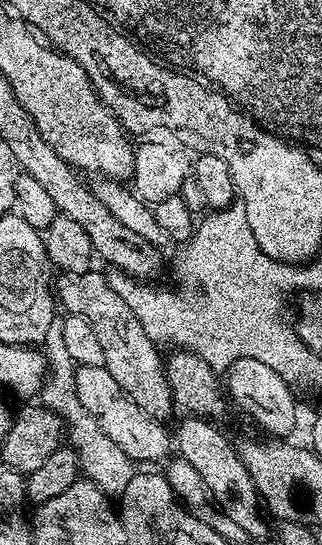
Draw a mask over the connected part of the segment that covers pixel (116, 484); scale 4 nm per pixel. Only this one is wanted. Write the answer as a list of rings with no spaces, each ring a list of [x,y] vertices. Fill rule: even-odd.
[[[56,322],[53,326],[49,326],[49,334],[45,334],[41,348],[45,353],[48,370],[46,376],[43,377],[43,386],[37,393],[38,403],[53,410],[63,419],[66,439],[69,441],[70,447],[74,448],[75,455],[79,457],[79,463],[85,469],[86,479],[95,483],[109,498],[122,497],[123,491],[129,486],[129,478],[133,478],[137,471],[136,461],[131,460],[129,454],[125,454],[125,450],[121,450],[121,446],[117,446],[117,442],[113,442],[113,438],[109,438],[109,434],[105,434],[105,430],[101,430],[101,426],[97,426],[97,418],[93,418],[93,414],[89,414],[89,410],[85,410],[85,406],[81,406],[81,398],[77,398],[77,382],[75,381],[77,365],[73,358],[69,358],[69,350],[65,347],[65,341],[61,334],[61,323]]]

